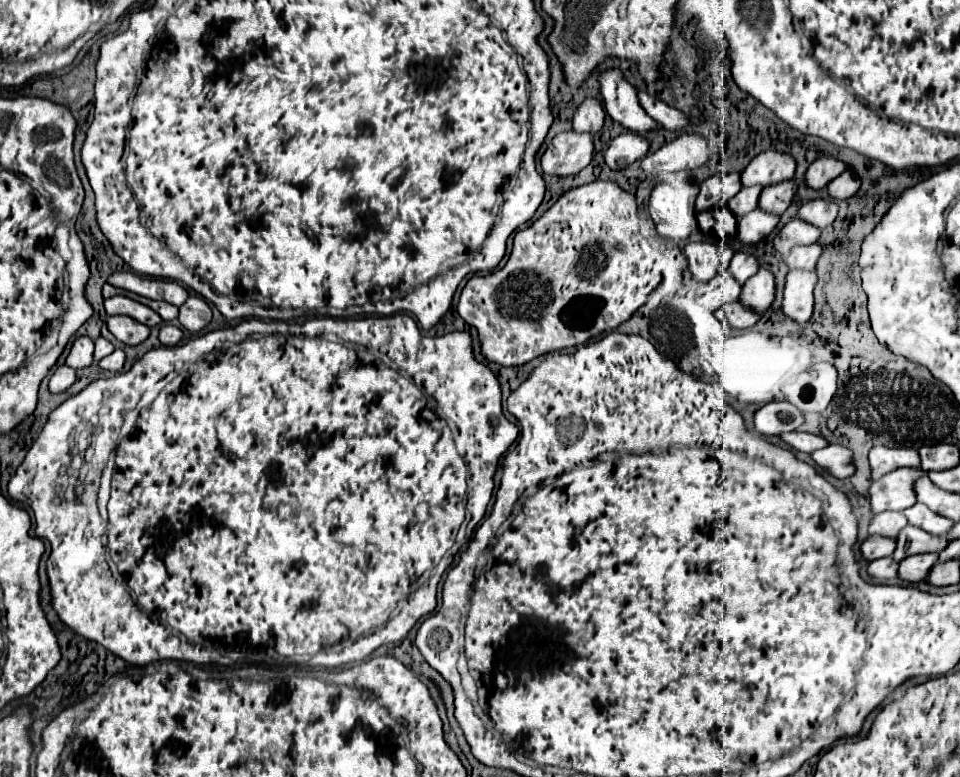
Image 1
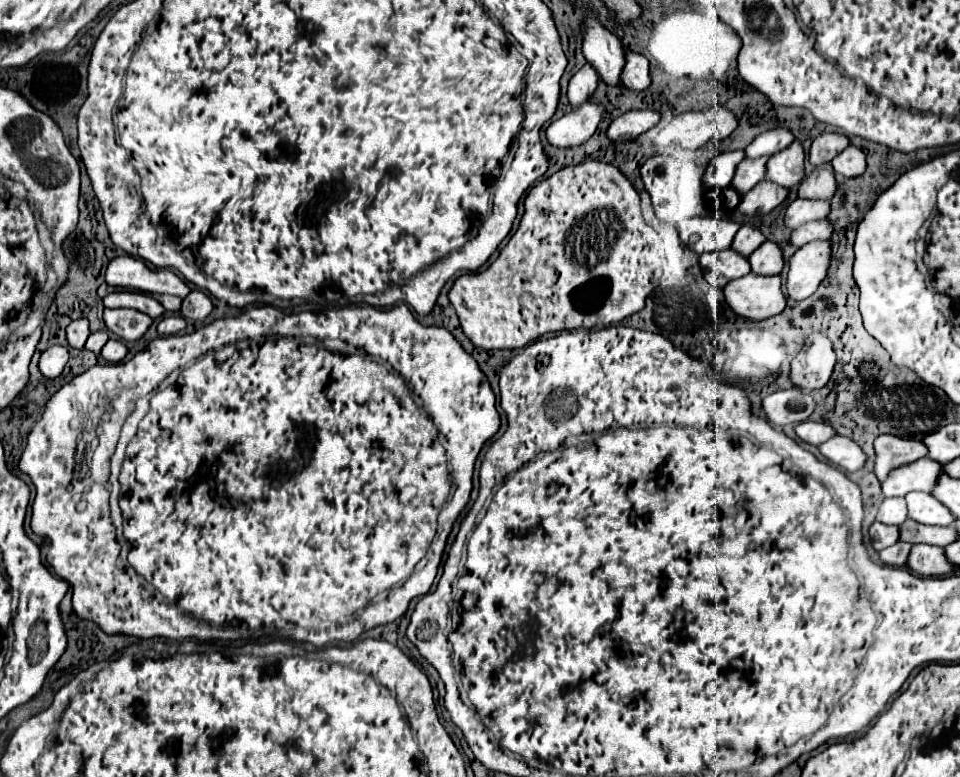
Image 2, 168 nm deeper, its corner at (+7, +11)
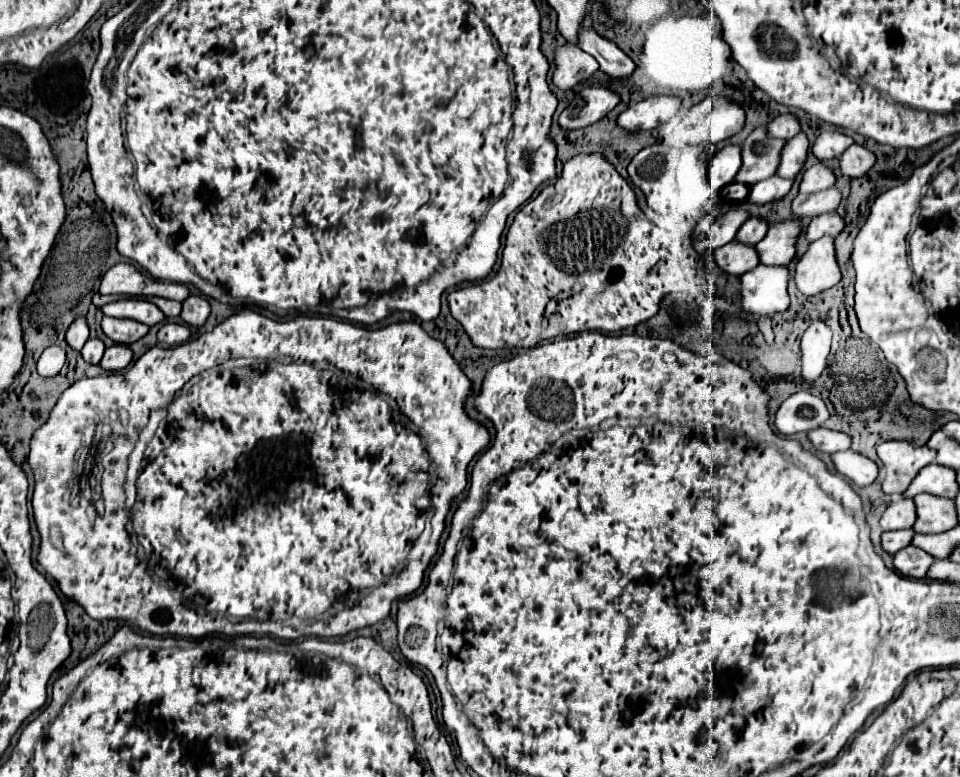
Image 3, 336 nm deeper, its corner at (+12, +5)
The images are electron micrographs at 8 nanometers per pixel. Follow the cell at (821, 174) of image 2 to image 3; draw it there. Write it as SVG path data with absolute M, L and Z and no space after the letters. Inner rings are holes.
M816 163L804 171L802 183L800 183L800 193L818 193L824 189L830 189L834 185L834 181L836 181L836 177L830 171L830 167Z

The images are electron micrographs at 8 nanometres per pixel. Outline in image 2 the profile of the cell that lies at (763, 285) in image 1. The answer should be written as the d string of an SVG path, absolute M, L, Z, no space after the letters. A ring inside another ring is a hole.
M765 241L759 249L755 249L749 255L751 271L759 275L779 275L785 261L783 261L783 251L775 241Z

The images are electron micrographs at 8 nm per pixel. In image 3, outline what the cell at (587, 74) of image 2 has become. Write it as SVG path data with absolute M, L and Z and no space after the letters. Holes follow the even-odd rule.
M566 43L564 47L556 49L552 81L558 89L570 91L578 83L590 79L598 69L598 61L590 53L584 53L580 47Z

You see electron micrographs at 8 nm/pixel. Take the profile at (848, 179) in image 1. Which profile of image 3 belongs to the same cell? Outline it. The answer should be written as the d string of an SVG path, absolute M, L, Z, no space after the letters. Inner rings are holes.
M854 143L840 155L840 171L846 177L862 177L872 169L874 161L876 157L872 151Z

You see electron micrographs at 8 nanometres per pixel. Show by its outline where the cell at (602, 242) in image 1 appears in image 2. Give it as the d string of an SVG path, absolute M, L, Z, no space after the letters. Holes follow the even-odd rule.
M587 159L579 165L563 167L555 175L539 181L537 185L533 185L529 189L529 193L525 197L525 215L521 219L521 225L519 225L517 233L509 239L509 243L501 249L499 257L485 271L461 275L449 291L449 301L457 311L463 333L477 347L483 347L483 349L521 349L521 347L525 347L527 343L535 341L537 337L541 337L545 333L555 333L555 331L563 331L563 329L581 329L581 327L591 329L591 327L597 327L597 325L617 325L625 317L641 311L645 307L647 295L657 287L657 281L663 273L665 259L667 259L665 241L659 237L659 233L653 227L649 227L643 221L641 207L639 207L639 195L633 189L631 181L617 167L613 167L609 163L603 163L603 161Z

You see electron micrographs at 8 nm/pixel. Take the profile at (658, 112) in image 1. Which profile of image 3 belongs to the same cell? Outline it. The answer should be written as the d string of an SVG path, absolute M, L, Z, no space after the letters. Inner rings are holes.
M586 19L582 33L580 33L580 49L590 53L598 63L600 69L612 79L626 79L636 71L636 63L630 55L626 55L616 43L600 37L592 29L592 21Z

